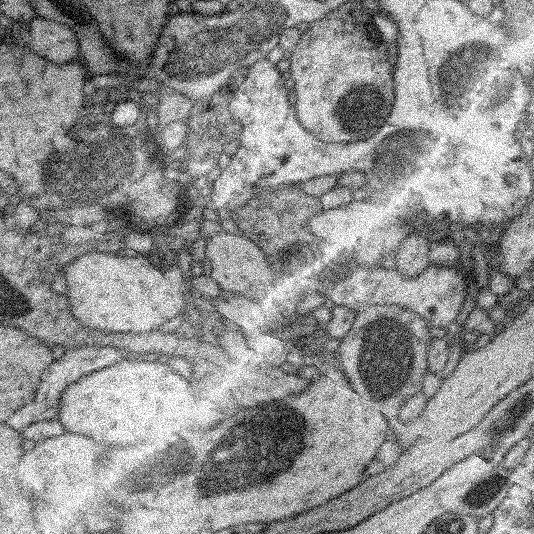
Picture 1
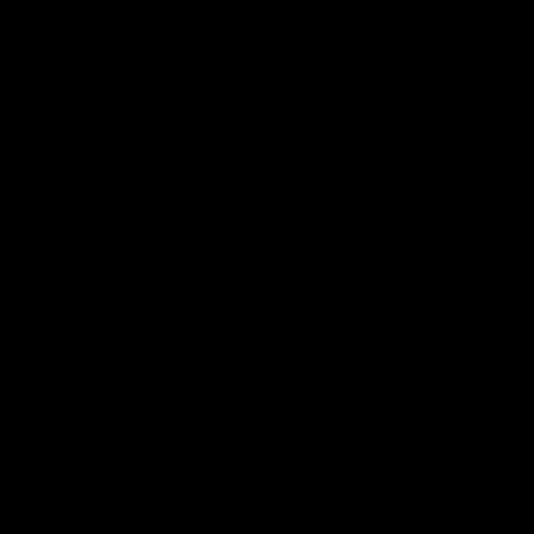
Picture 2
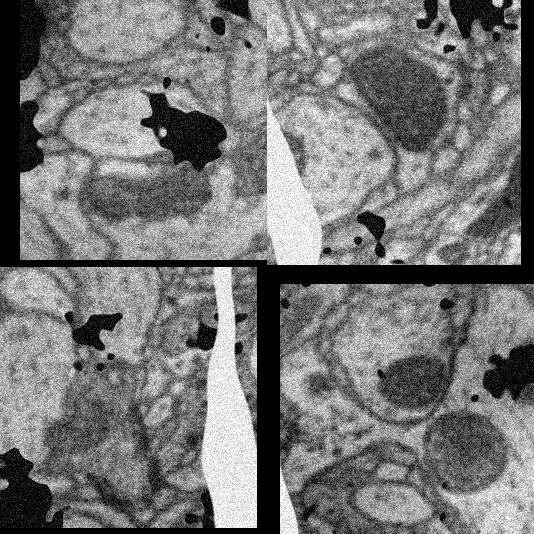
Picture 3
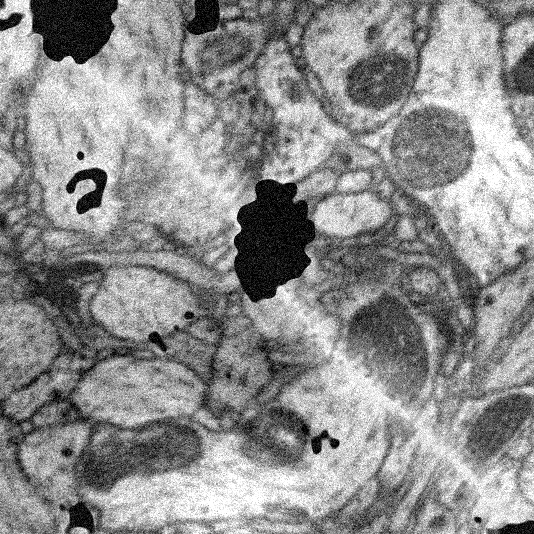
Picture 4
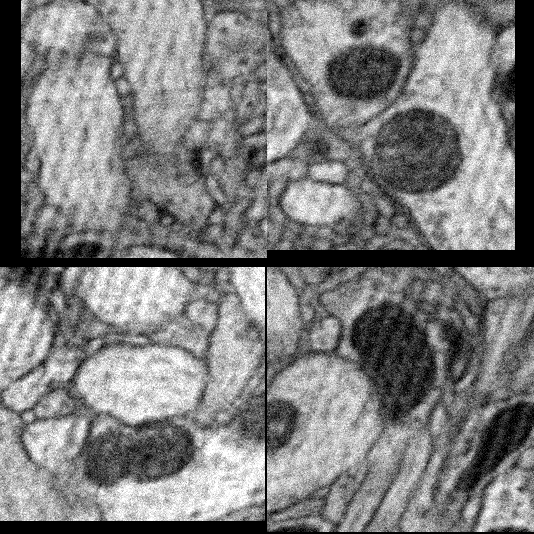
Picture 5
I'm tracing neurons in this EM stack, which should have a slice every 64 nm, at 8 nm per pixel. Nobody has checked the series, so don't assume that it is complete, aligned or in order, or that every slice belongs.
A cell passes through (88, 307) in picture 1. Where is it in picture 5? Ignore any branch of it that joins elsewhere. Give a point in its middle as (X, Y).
(129, 287)

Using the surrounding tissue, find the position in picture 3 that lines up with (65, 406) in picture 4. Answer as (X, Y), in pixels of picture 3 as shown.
(58, 139)

